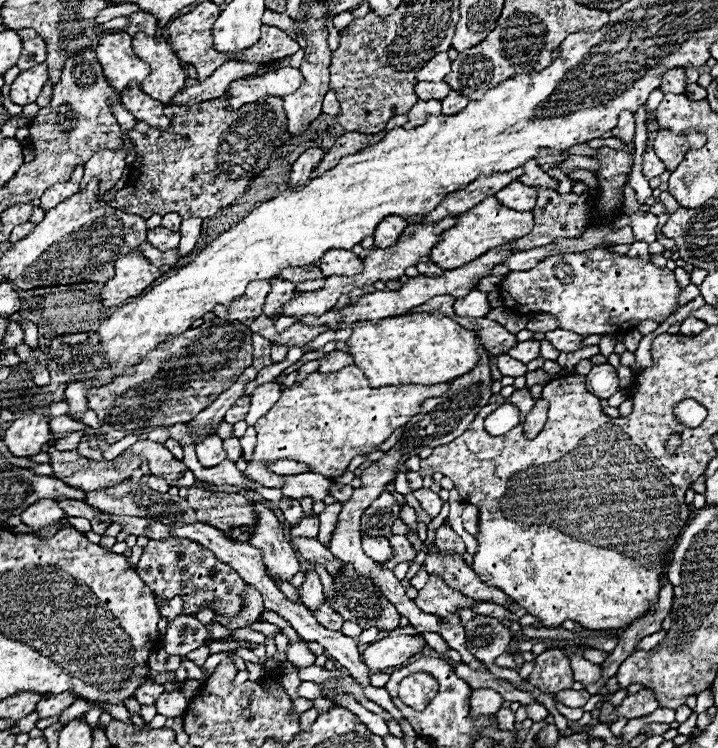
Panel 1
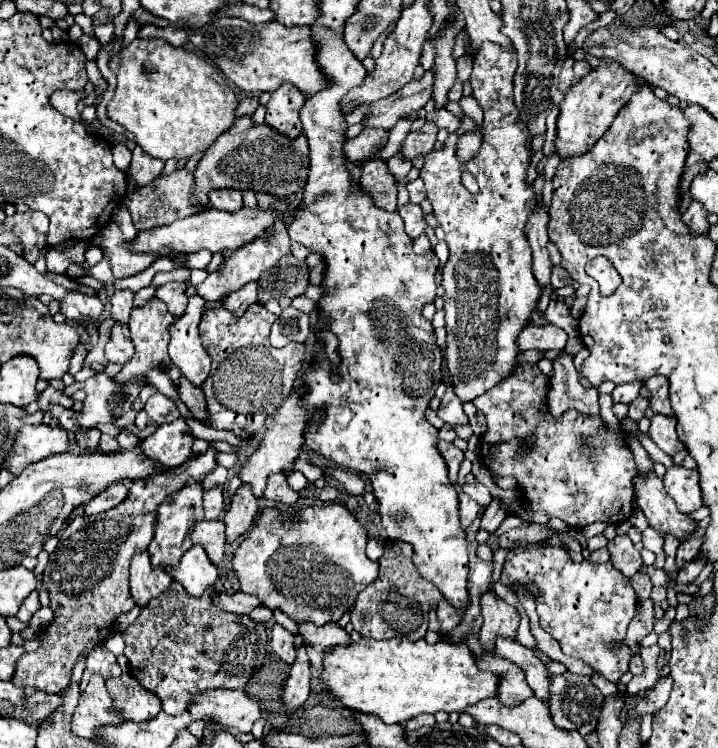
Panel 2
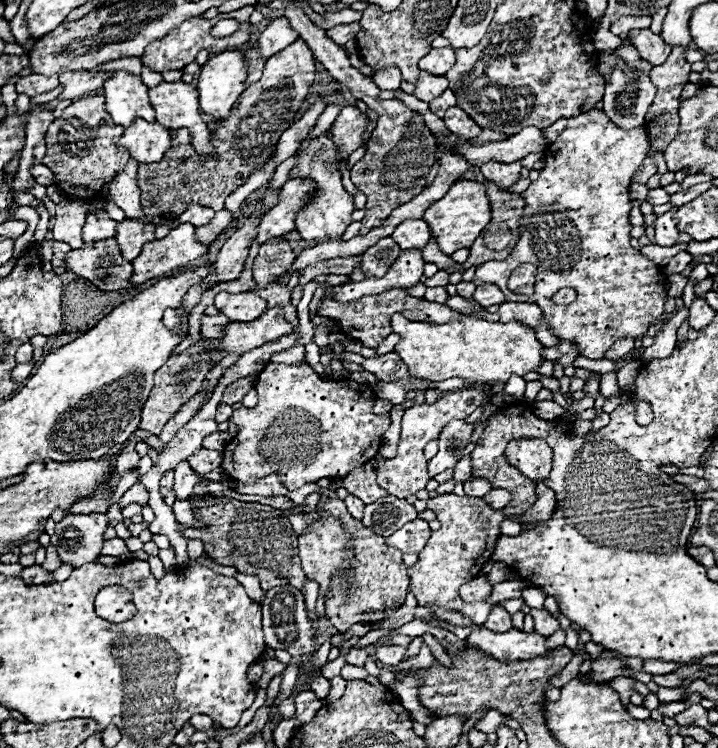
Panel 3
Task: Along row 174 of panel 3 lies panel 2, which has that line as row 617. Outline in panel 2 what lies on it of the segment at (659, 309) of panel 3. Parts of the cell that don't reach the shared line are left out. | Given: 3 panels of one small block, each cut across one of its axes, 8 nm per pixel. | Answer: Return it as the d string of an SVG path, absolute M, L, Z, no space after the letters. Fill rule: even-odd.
M542 542L514 544L508 548L500 582L508 588L518 584L526 594L534 596L540 626L560 644L564 654L584 660L608 682L618 682L620 676L628 672L632 654L630 648L624 646L624 636L630 620L636 614L638 600L630 580L610 562L574 562L566 548ZM530 586L534 586L538 594L530 592Z

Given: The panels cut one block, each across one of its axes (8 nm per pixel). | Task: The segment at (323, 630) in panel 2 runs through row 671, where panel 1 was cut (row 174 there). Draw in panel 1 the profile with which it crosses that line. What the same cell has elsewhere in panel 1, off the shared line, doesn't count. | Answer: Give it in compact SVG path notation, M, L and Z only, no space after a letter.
M346 132L344 136L340 136L336 140L336 144L326 152L324 160L318 164L318 168L314 170L316 176L320 176L322 172L334 168L334 164L338 164L338 160L342 156L348 156L348 154L354 154L354 152L360 152L362 148L368 148L368 146L374 146L378 144L378 140L384 138L384 132L380 134L374 134L374 136L366 136L366 134L358 134L358 132Z

